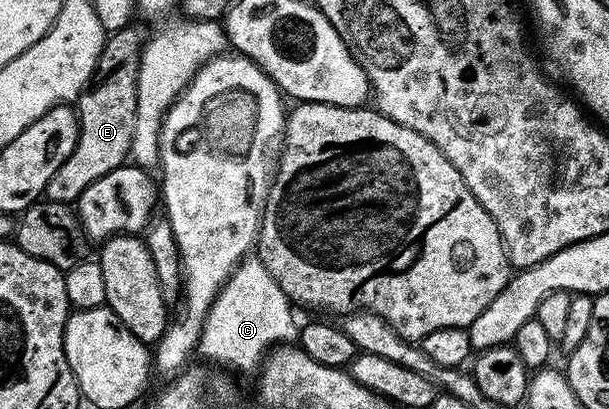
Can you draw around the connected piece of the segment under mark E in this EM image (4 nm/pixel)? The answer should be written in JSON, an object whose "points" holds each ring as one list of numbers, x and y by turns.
{"points":[[127,26,119,32,109,33,106,45,94,68,88,87,76,101,78,113,78,141,76,150,52,174,44,193,47,201,70,204,97,179,103,178,112,170,127,163,132,146,132,134,136,134,136,90,140,74,142,46,146,43,147,33,135,26]]}

